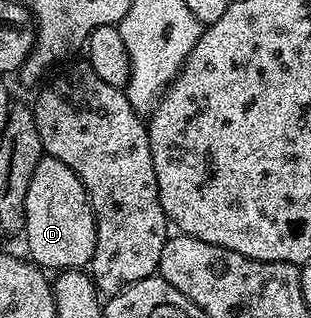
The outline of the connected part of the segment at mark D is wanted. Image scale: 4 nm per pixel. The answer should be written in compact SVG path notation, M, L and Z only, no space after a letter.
M44 154L33 171L25 196L23 231L27 235L26 254L30 262L44 269L55 267L56 272L63 272L71 268L86 268L91 262L93 249L97 245L97 225L91 208L91 196L81 185L77 173L51 155Z

